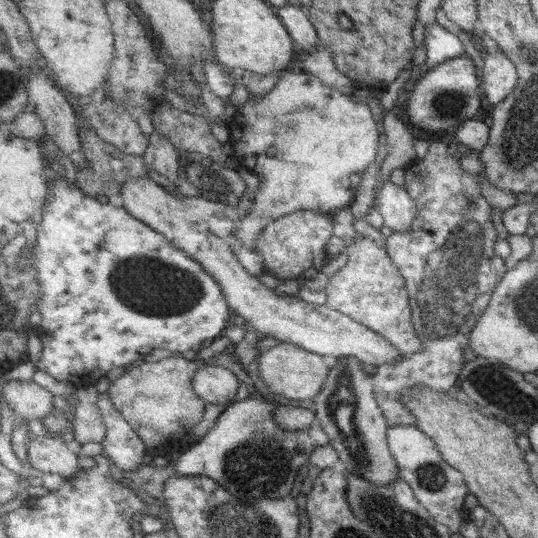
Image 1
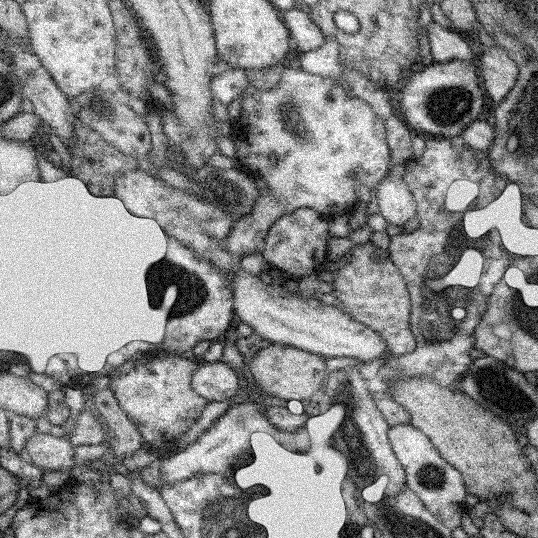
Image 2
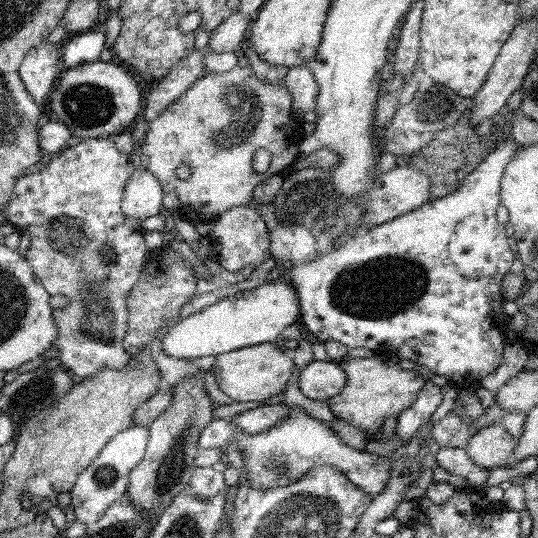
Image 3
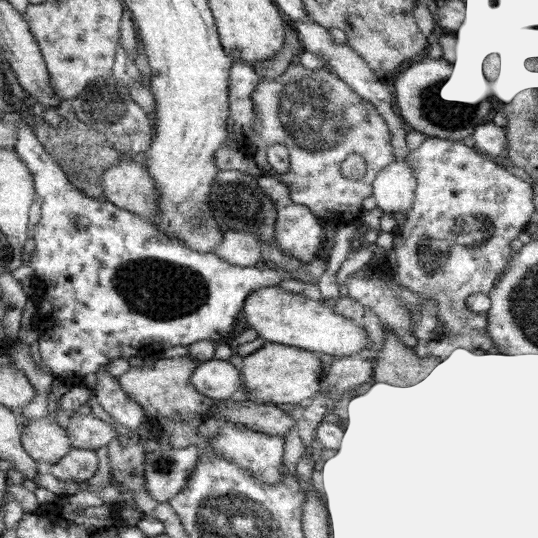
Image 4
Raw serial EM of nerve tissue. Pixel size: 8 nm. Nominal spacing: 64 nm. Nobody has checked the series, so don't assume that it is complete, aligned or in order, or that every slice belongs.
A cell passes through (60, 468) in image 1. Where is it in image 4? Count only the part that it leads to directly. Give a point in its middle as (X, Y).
(44, 440)

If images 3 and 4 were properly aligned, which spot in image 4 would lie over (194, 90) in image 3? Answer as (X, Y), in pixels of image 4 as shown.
(343, 90)

